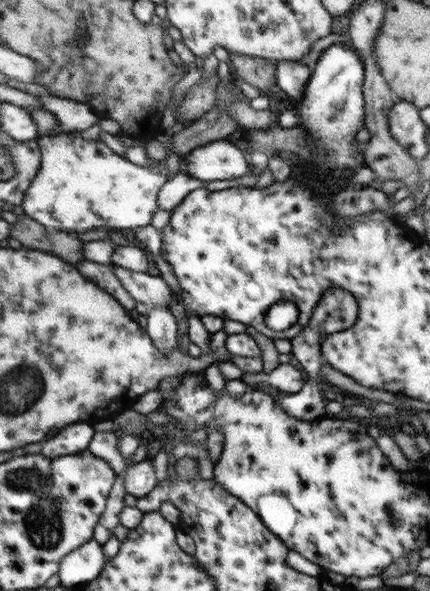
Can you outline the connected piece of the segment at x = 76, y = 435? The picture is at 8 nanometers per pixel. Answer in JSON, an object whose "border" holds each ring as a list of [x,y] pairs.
{"border":[[[77,422],[64,427],[55,437],[47,438],[40,454],[53,459],[79,453],[87,449],[94,432],[92,422]]]}

